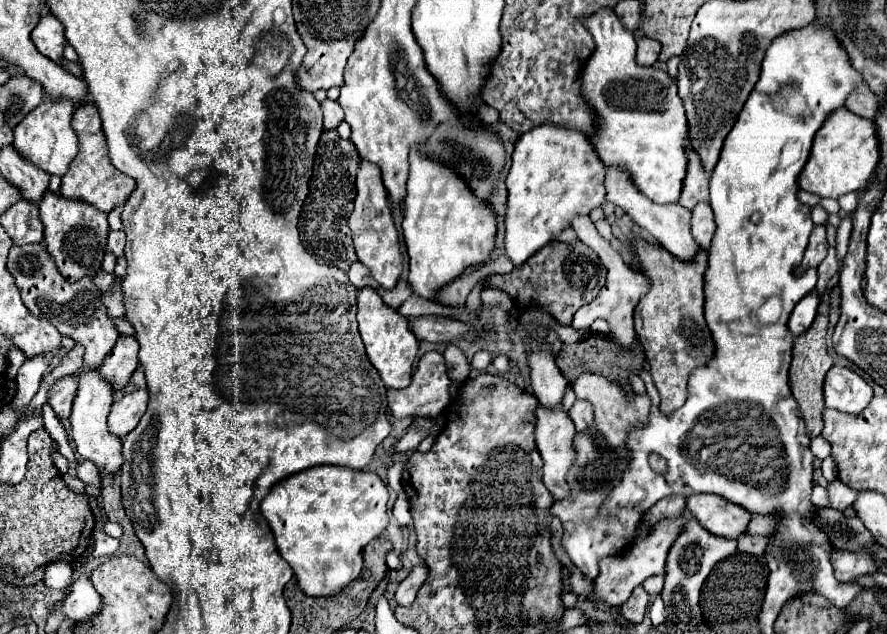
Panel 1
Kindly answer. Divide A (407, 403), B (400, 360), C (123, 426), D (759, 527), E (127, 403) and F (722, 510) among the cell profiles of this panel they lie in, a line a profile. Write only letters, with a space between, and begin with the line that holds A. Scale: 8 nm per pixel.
A
B
C E
D
F

